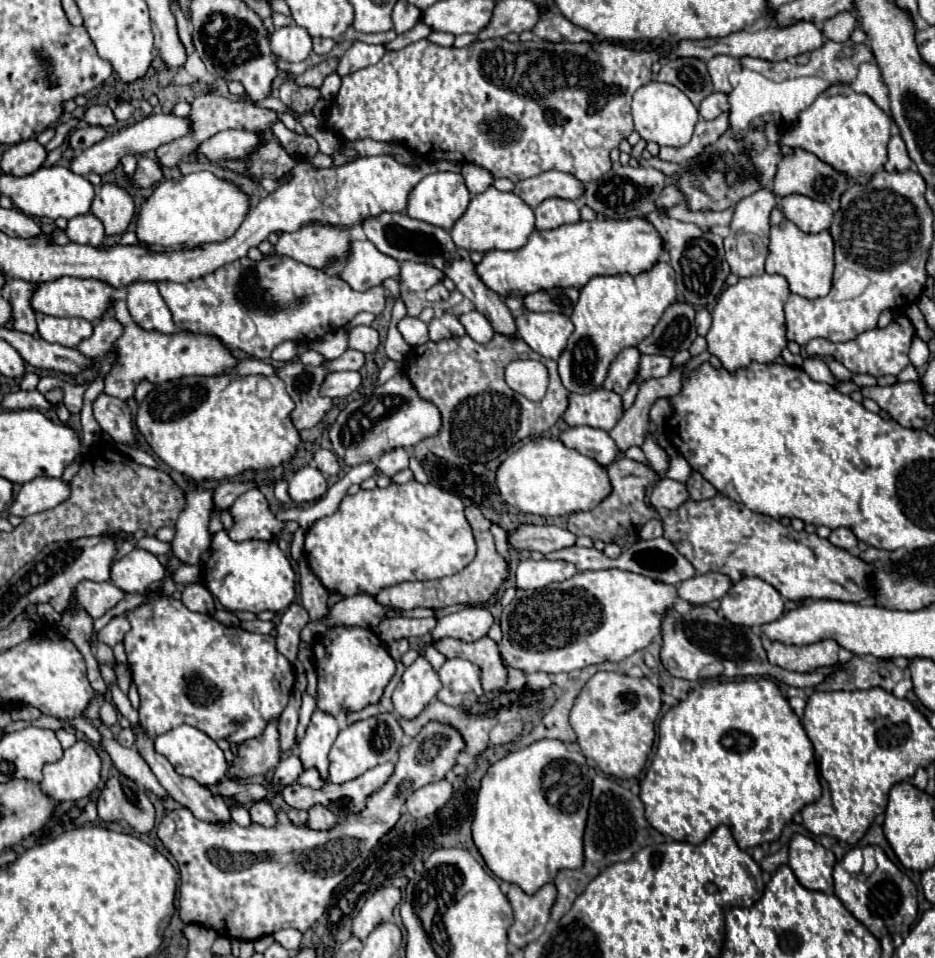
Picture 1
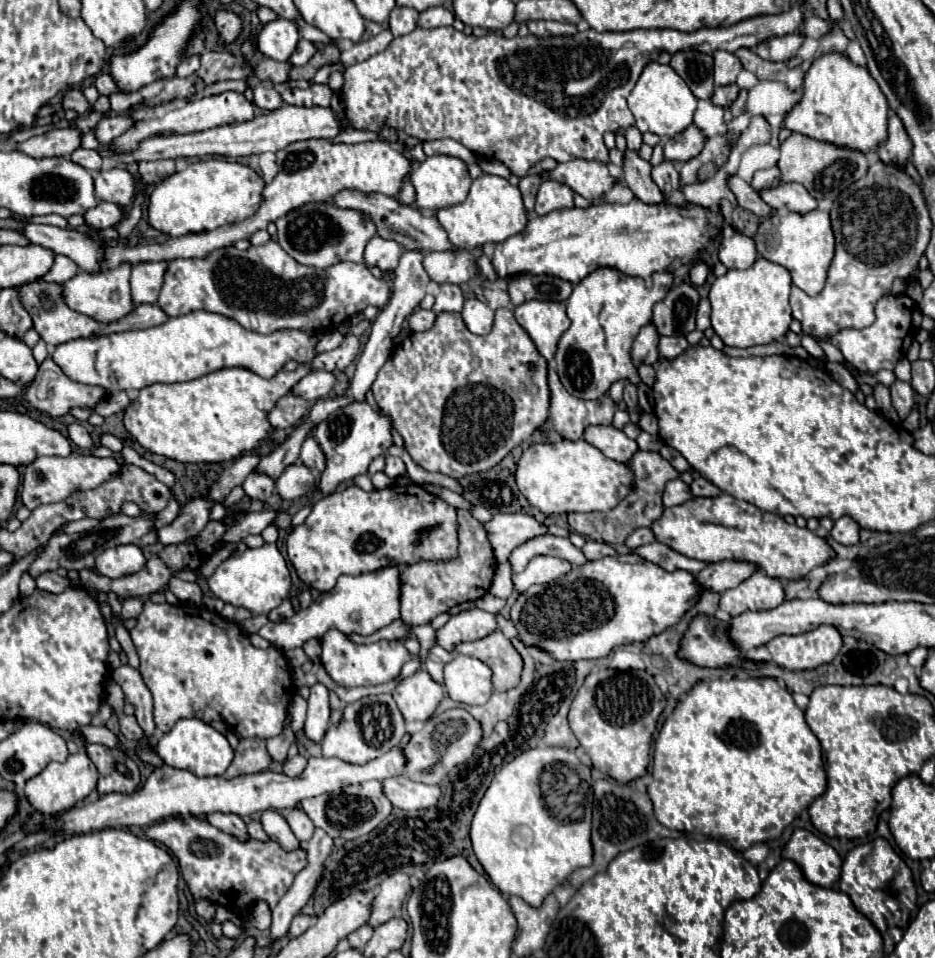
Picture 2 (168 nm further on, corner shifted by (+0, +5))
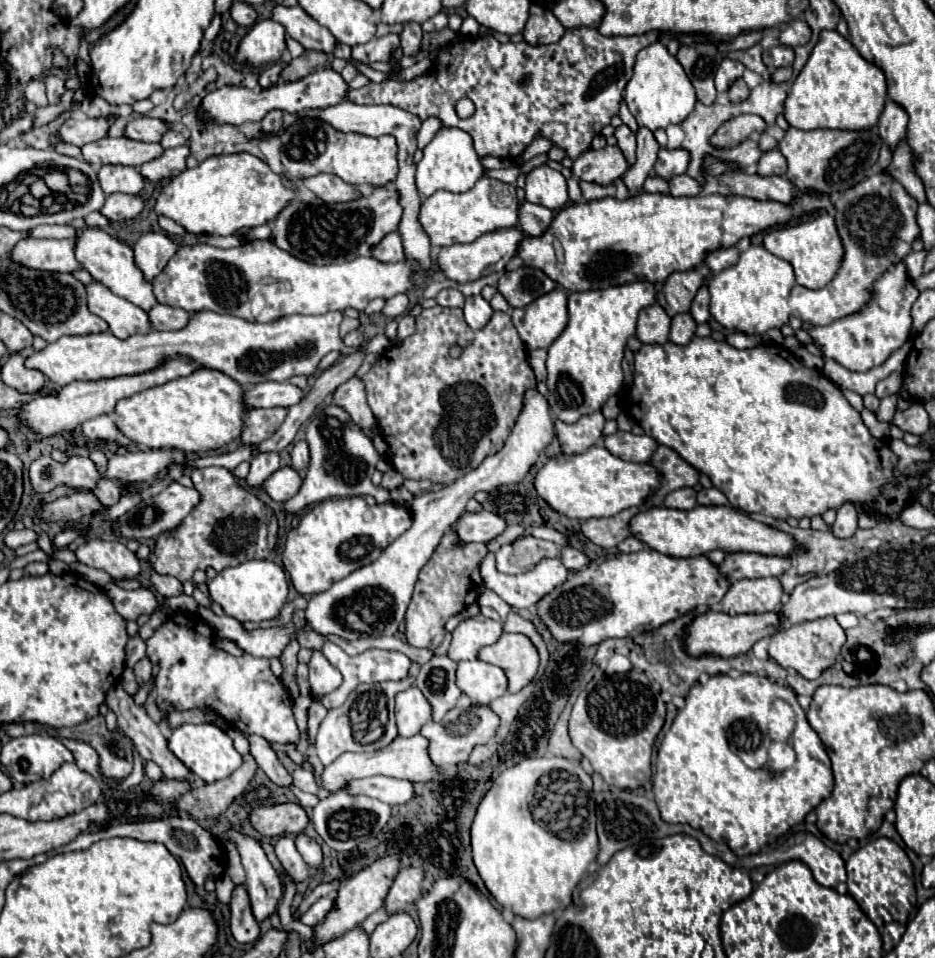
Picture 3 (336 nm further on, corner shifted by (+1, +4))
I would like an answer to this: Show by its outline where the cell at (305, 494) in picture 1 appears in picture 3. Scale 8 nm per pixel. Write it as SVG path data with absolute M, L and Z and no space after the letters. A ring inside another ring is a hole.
M280 467L278 471L274 471L266 481L264 481L264 491L274 499L274 501L288 501L290 497L294 497L300 489L300 475L292 469L292 467Z

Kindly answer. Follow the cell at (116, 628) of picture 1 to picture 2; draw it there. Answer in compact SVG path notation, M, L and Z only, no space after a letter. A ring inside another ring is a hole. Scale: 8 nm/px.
M129 598L129 600L123 600L123 612L121 612L121 616L125 620L137 618L141 614L141 610L143 610L143 602L137 600L137 598Z

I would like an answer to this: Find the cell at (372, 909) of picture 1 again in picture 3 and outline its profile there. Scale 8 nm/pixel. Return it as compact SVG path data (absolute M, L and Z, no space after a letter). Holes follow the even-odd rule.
M402 867L384 901L386 909L390 913L398 913L412 905L422 895L422 879L424 871L420 867Z

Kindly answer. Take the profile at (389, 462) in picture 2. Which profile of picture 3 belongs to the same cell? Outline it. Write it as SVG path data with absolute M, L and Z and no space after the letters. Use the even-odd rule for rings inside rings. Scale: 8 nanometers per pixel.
M390 469L390 471L386 471L386 473L384 473L380 487L384 487L386 491L394 491L394 489L402 487L402 481L404 481L404 477L402 477L396 469Z

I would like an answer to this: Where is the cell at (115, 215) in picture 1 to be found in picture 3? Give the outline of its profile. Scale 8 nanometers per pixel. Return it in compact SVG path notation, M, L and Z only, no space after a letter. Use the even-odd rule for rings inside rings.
M104 165L98 171L98 177L100 177L100 185L106 195L110 195L110 193L138 195L144 187L144 177L134 167Z

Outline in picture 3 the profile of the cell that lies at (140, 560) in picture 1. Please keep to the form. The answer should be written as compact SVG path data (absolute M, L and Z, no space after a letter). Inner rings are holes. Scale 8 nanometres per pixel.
M86 539L78 551L74 551L74 555L80 563L102 569L114 579L132 579L140 573L140 561L120 541Z

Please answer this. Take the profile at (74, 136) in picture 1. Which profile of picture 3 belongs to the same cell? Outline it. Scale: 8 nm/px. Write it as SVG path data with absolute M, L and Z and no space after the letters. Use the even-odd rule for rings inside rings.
M136 117L134 121L130 121L126 125L126 137L136 139L136 141L144 141L144 143L160 143L162 135L170 129L170 125L166 121L160 119L152 119L152 117Z

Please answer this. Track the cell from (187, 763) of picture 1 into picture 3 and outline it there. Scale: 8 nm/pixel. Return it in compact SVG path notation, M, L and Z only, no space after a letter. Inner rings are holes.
M196 723L196 725L180 725L178 729L172 731L172 737L168 741L170 751L200 779L206 783L226 779L230 777L240 765L242 765L242 755L234 749L232 739L218 727L210 723Z

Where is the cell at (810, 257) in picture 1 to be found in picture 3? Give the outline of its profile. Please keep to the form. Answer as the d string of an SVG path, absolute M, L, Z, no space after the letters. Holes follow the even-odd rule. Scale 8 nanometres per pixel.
M820 213L812 221L804 221L798 225L786 225L786 227L768 231L764 235L764 247L772 255L790 261L796 271L798 285L808 287L808 289L822 289L826 283L830 283L834 279L834 275L838 273L838 267L840 267L842 255L844 255L842 239L836 231L834 217L828 213Z

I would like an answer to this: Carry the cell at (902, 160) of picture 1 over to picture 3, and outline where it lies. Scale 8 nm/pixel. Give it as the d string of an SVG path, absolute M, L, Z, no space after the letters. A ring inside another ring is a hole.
M888 99L878 119L878 131L882 141L894 149L906 137L906 125L908 125L906 111L898 103Z

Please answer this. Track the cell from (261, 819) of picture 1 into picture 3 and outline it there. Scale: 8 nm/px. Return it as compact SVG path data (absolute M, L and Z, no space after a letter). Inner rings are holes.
M280 837L276 841L276 857L280 861L280 865L284 867L284 871L296 881L296 883L302 883L308 879L308 865L304 863L304 859L300 857L300 853L296 851L296 845L294 845L294 839L292 837Z

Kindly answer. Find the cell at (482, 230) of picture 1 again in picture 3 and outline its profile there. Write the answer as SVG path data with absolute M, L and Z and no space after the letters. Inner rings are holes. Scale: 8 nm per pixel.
M482 177L476 185L466 193L450 193L436 191L434 195L422 199L422 207L418 213L418 221L426 231L432 247L448 247L454 243L472 243L484 233L496 231L500 227L514 227L518 223L518 199L514 187Z

